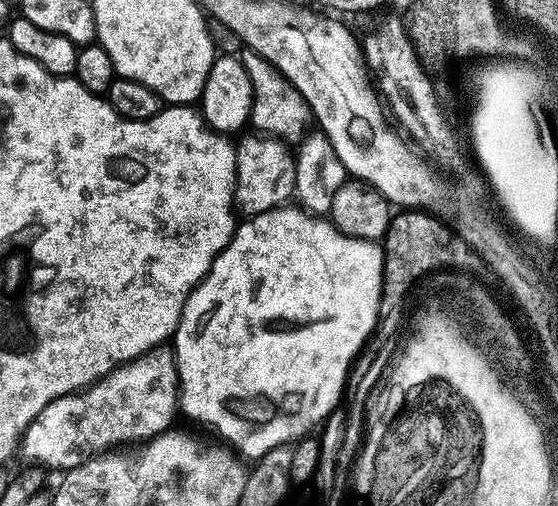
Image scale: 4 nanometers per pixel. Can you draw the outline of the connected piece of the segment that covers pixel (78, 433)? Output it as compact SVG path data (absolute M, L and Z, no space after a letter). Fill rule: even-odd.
M167 346L153 348L136 360L119 365L108 376L104 376L98 384L49 402L49 406L41 410L39 417L24 432L21 441L21 456L23 452L25 459L36 460L34 463L44 469L66 470L76 468L78 464L94 456L110 453L118 449L115 448L118 444L131 444L134 440L146 442L151 437L158 436L172 427L171 419L177 416L180 387L179 375L175 369L174 351Z

